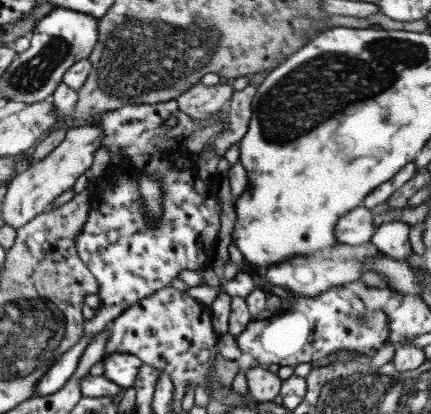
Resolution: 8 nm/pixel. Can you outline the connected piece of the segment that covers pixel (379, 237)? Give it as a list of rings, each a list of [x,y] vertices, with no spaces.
[[[402,222],[381,224],[370,237],[370,243],[380,255],[394,260],[406,261],[411,255],[411,247],[408,242],[410,226]]]

